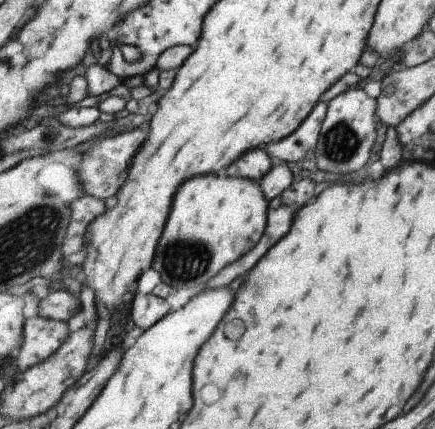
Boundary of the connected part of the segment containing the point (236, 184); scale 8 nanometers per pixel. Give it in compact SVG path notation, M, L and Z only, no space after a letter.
M215 174L209 176L193 176L179 184L177 194L173 194L173 202L167 214L167 222L163 224L161 238L157 242L151 268L161 276L161 282L173 288L206 288L206 282L214 278L217 272L242 254L249 252L261 238L267 224L268 202L261 192L258 181L253 179L237 180L237 178L221 178Z

